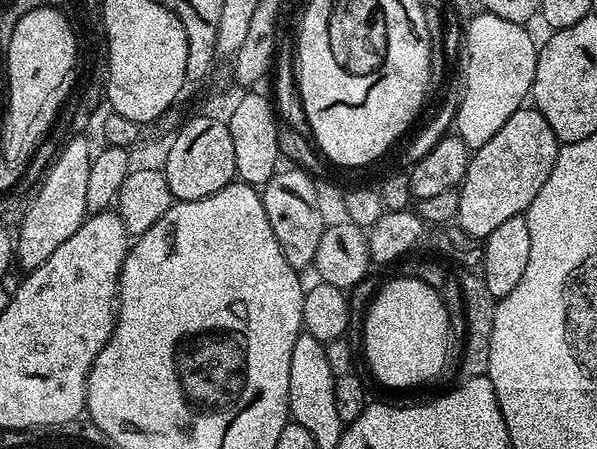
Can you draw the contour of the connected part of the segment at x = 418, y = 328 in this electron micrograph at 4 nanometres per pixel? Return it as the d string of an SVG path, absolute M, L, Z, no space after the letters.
M416 275L396 277L377 291L364 317L364 357L382 384L408 389L443 371L448 361L448 333L448 312L436 289Z

